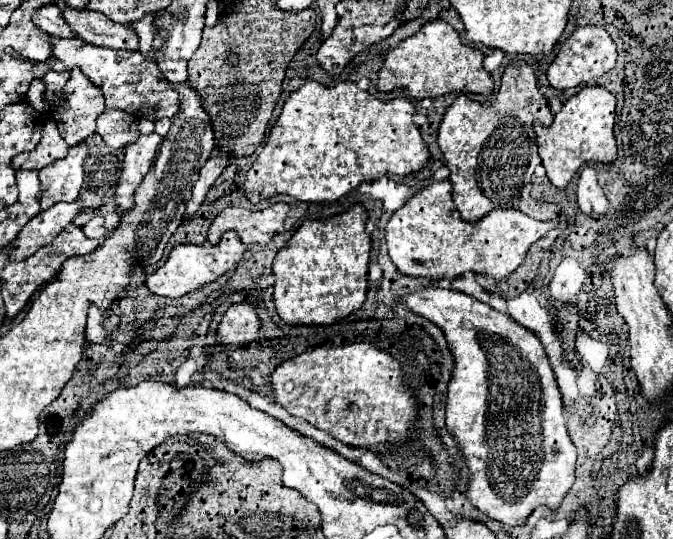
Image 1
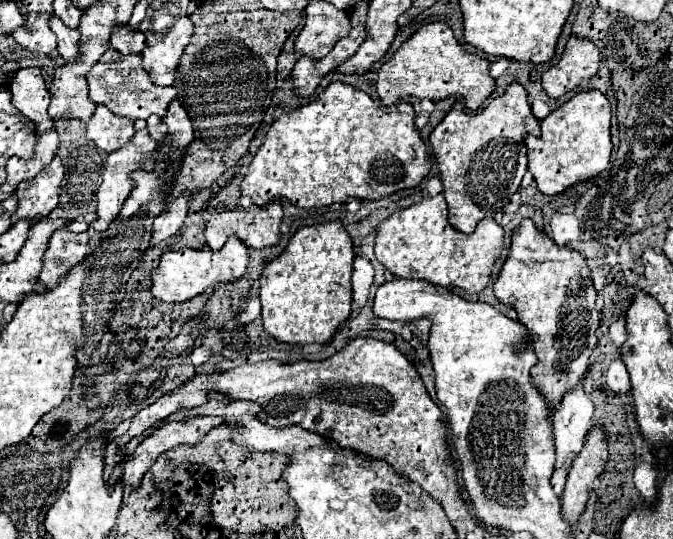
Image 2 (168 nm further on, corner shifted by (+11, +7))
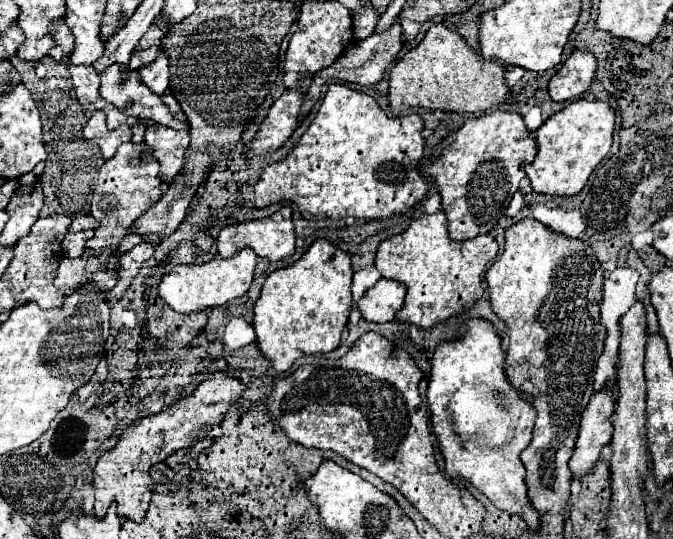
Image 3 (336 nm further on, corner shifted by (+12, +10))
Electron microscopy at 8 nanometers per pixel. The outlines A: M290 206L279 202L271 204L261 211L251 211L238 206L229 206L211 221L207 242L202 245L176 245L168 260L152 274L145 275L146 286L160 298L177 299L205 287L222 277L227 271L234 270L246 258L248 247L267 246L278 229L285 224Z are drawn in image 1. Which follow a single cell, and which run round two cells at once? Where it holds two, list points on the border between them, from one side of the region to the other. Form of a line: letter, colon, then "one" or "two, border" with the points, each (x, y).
A: two, border (207, 242), (215, 244), (227, 230), (231, 230), (248, 246)

